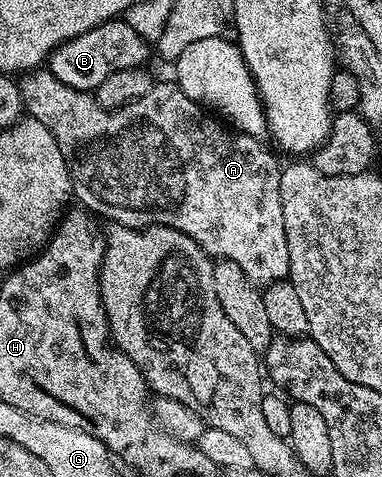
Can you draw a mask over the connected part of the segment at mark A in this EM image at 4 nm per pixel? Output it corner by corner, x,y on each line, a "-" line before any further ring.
47,67
24,72
19,90
26,116
43,123
57,141
71,176
74,200
82,208
131,229
142,231
148,225
167,225
181,231
192,237
208,257
237,263
256,287
270,287
290,274
279,194
281,165
260,138
228,131
171,79
160,80
147,94
117,109
102,106
90,92
65,87

